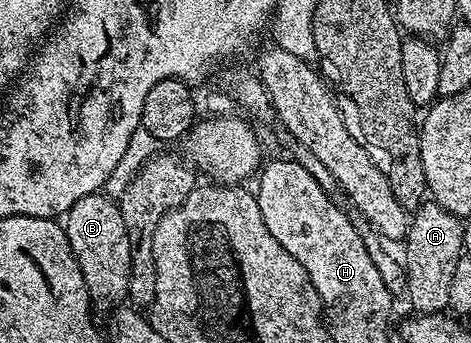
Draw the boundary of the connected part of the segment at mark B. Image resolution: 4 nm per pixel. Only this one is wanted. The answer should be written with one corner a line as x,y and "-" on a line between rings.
97,192
82,196
78,204
69,208
62,222
70,248
78,260
78,268
82,268
82,280
86,280
92,309
97,315
107,315
114,304
123,303
130,288
130,236
126,236
126,224
119,205
106,195

